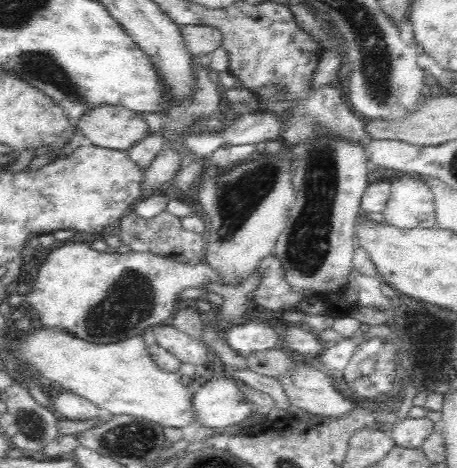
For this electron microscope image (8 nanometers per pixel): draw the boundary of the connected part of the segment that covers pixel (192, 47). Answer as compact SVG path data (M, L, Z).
M204 25L181 28L188 53L193 58L210 56L214 50L223 47L223 34L216 28Z

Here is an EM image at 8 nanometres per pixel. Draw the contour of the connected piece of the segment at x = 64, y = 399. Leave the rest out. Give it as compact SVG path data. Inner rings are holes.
M61 393L53 399L54 407L61 419L74 420L76 422L90 422L99 420L104 416L103 410L76 394Z

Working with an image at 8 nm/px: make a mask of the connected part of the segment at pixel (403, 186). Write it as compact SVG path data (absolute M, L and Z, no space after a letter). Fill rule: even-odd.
M402 174L391 183L391 194L382 213L384 222L399 229L436 226L435 198L428 185Z

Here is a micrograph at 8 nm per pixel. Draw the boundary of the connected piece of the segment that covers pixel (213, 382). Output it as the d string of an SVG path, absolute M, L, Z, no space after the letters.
M212 377L193 394L193 408L198 426L224 430L242 423L256 407L244 397L230 377Z

